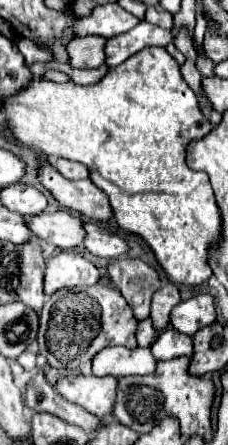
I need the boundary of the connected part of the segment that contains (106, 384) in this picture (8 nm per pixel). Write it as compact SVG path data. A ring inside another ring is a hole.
M65 375L59 379L55 387L67 401L81 405L89 413L105 419L113 413L115 393L117 393L117 379L115 377L73 377Z

